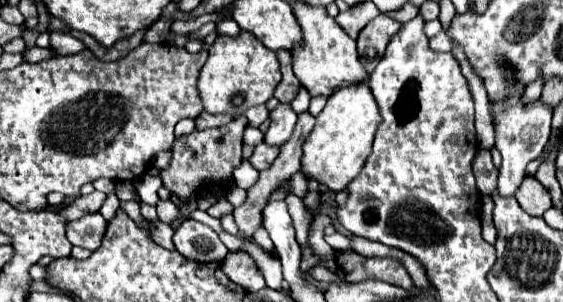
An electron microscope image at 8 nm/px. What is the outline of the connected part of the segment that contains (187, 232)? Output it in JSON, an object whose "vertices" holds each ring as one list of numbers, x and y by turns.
{"vertices":[[183,220,177,226,173,244,181,256,195,262,223,262,227,256,227,248,219,240,219,234,195,220]]}

